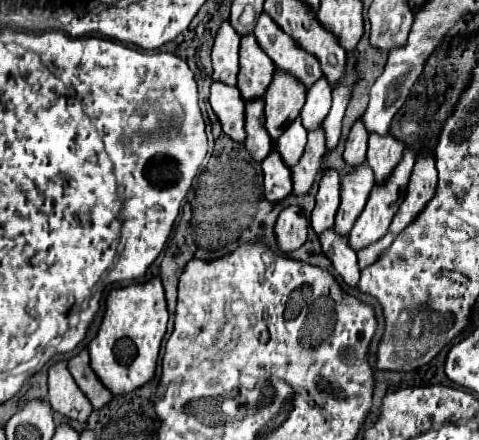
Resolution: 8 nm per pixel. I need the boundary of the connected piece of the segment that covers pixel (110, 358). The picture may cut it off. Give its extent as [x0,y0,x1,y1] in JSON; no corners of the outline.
[88,279,168,395]

